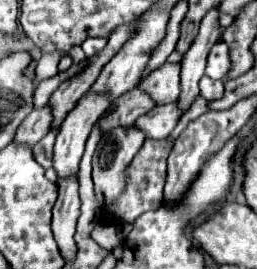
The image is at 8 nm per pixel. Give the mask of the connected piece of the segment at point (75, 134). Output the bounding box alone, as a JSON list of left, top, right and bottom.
[53,92,111,176]

